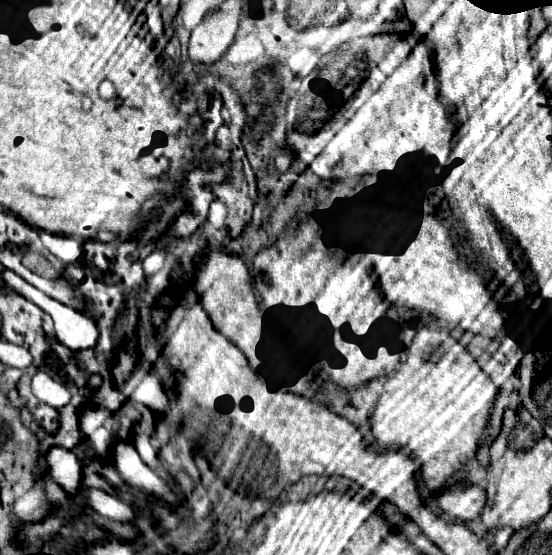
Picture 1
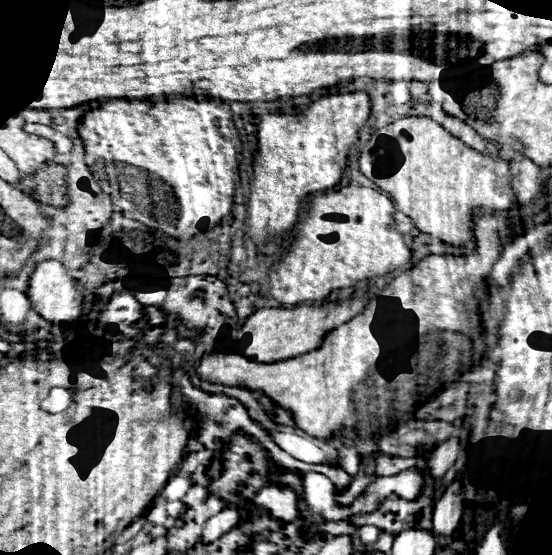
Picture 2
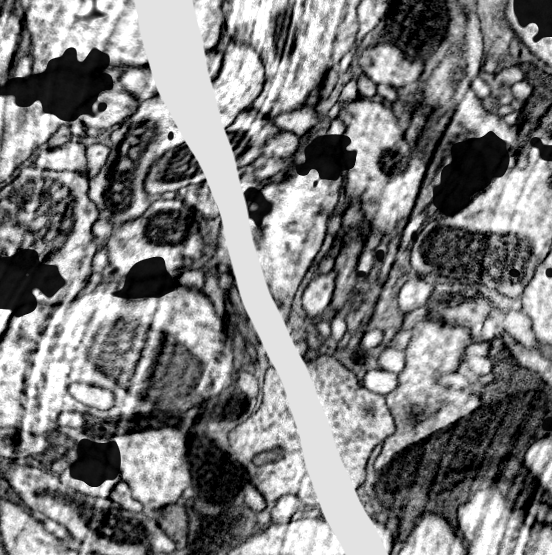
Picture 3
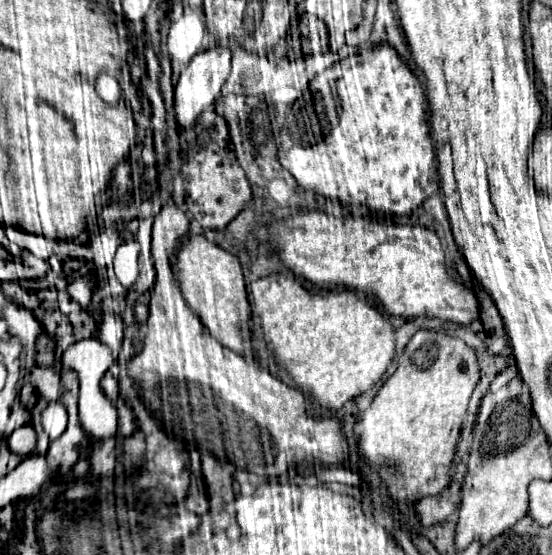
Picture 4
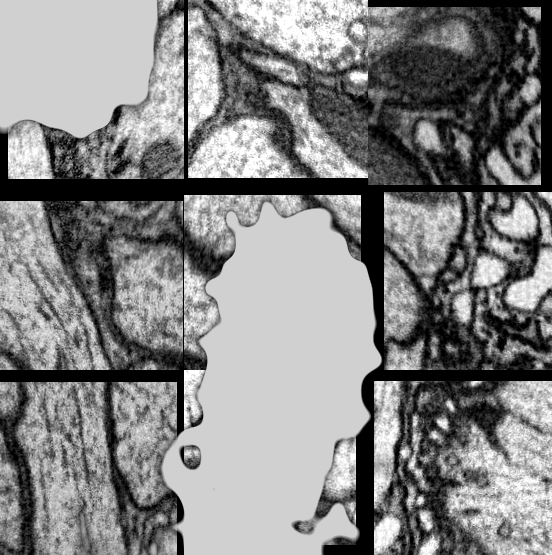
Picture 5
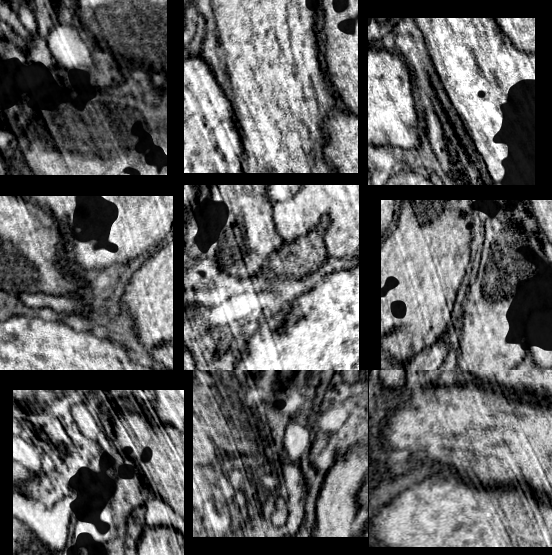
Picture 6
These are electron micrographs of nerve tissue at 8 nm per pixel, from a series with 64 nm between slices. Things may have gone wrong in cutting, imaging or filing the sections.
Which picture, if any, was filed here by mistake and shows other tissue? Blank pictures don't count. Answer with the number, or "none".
3

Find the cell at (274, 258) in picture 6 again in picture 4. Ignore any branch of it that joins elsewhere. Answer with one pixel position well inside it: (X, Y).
(308, 35)

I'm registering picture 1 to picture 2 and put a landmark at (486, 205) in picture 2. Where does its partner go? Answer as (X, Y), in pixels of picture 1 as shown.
(416, 475)

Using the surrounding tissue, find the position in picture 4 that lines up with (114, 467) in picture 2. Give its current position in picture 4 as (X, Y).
(49, 184)

